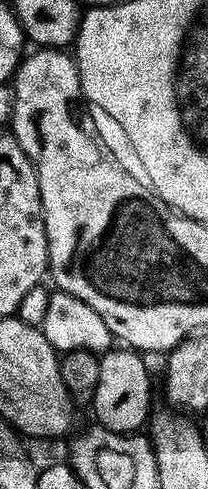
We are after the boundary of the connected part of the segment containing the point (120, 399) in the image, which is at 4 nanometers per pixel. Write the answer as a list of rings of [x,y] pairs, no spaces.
[[[110,349],[100,356],[99,381],[93,390],[91,406],[93,406],[94,413],[97,414],[96,422],[100,424],[100,426],[122,433],[137,433],[144,428],[141,426],[143,426],[144,423],[146,426],[151,419],[151,410],[149,411],[149,406],[153,403],[153,383],[149,380],[149,371],[145,368],[144,361],[141,360],[144,358],[142,358],[136,350],[117,350],[118,349]]]

